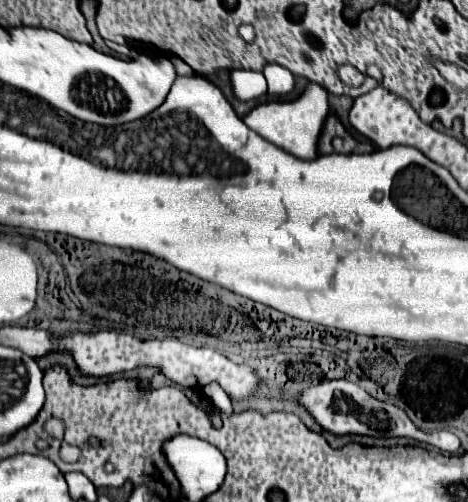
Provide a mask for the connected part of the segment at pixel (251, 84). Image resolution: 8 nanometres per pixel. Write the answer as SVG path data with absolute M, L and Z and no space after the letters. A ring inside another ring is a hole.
M233 70L231 80L239 100L251 100L267 92L267 80L263 80L263 74L257 70Z

